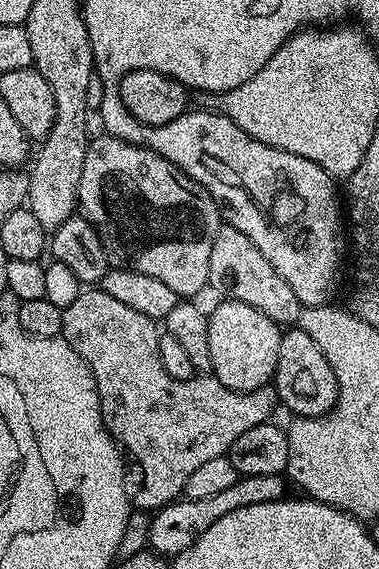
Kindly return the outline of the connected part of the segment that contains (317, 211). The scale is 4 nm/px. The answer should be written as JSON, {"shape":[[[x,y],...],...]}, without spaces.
{"shape":[[[106,89],[103,93],[100,107],[96,110],[97,117],[102,118],[101,130],[105,134],[116,137],[120,141],[124,141],[128,145],[136,145],[148,149],[152,153],[156,153],[160,157],[164,157],[169,163],[174,164],[179,171],[183,171],[192,181],[196,181],[213,197],[214,202],[220,208],[220,215],[229,226],[240,229],[240,233],[244,233],[244,237],[248,237],[248,241],[252,241],[252,245],[256,245],[256,249],[260,249],[260,253],[264,253],[264,258],[268,260],[268,265],[272,265],[272,269],[276,269],[276,273],[280,273],[280,277],[284,277],[284,281],[288,281],[288,285],[292,288],[292,293],[296,293],[299,303],[303,307],[320,306],[331,302],[330,294],[334,291],[334,278],[338,275],[338,203],[340,207],[340,191],[336,186],[334,176],[330,175],[324,169],[320,169],[320,165],[316,165],[307,159],[296,157],[296,153],[288,153],[284,149],[276,149],[272,145],[264,145],[260,141],[253,139],[248,133],[244,133],[244,129],[240,129],[240,125],[232,122],[224,113],[218,115],[193,115],[187,113],[168,121],[164,125],[148,125],[141,123],[136,117],[132,117],[128,113],[128,109],[124,105],[124,101],[120,97],[120,93],[116,89]]]}

